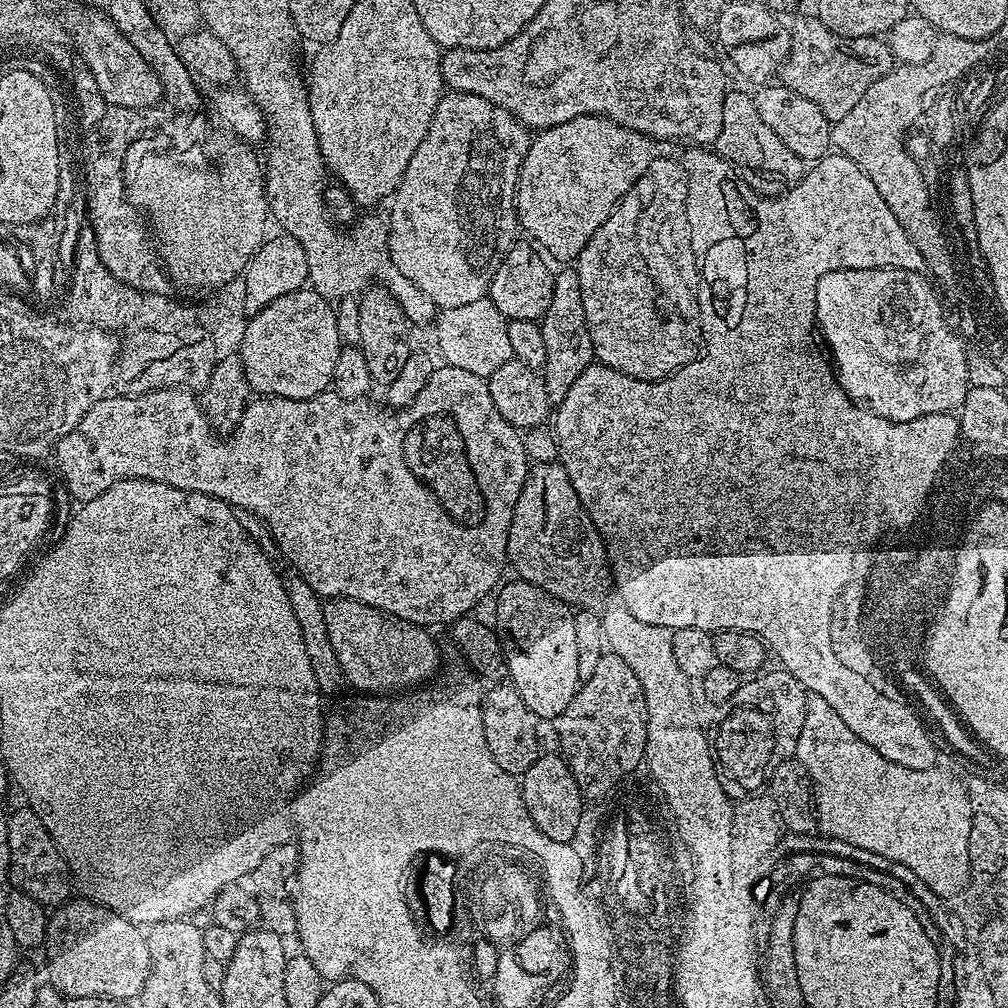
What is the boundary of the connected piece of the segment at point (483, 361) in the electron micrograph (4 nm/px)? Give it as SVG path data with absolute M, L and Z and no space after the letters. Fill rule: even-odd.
M488 297L468 302L463 306L441 309L434 322L441 359L449 367L488 377L506 361L513 359L510 338L507 337L507 325L505 316Z

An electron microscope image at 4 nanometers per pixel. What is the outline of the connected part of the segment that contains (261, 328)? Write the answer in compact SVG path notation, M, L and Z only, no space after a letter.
M305 286L297 292L282 294L282 298L274 298L270 306L251 317L245 323L244 334L240 337L238 353L245 367L246 378L253 393L265 396L281 396L305 400L314 398L321 392L329 391L334 374L334 362L338 362L338 354L342 347L340 341L340 324L332 313L333 305Z

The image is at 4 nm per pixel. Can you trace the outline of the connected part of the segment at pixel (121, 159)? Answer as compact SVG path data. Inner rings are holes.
M107 105L98 124L86 131L92 136L92 202L86 207L86 214L95 230L99 256L119 281L142 292L169 296L173 293L174 282L159 258L147 219L128 200L124 166L140 129L137 110Z

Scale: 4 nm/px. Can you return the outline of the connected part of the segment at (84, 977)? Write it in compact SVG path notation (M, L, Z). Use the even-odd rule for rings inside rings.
M69 899L49 915L46 949L51 987L65 996L135 1001L150 974L150 946L145 929L103 904L83 899Z

